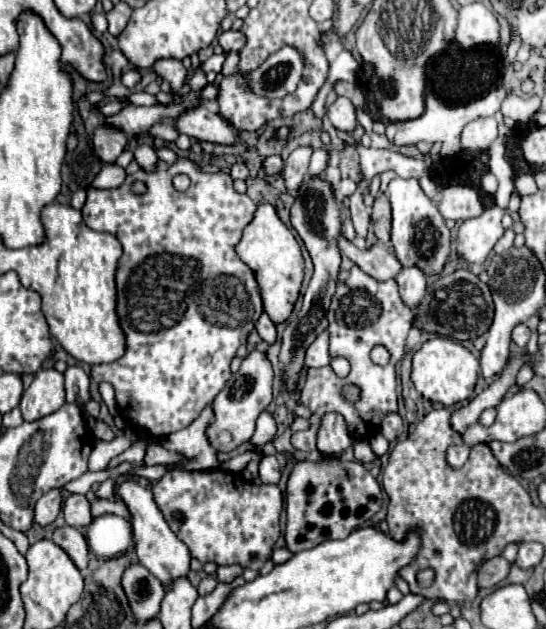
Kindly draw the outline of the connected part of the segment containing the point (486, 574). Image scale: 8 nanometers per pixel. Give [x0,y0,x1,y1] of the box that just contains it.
[478,556,510,588]

